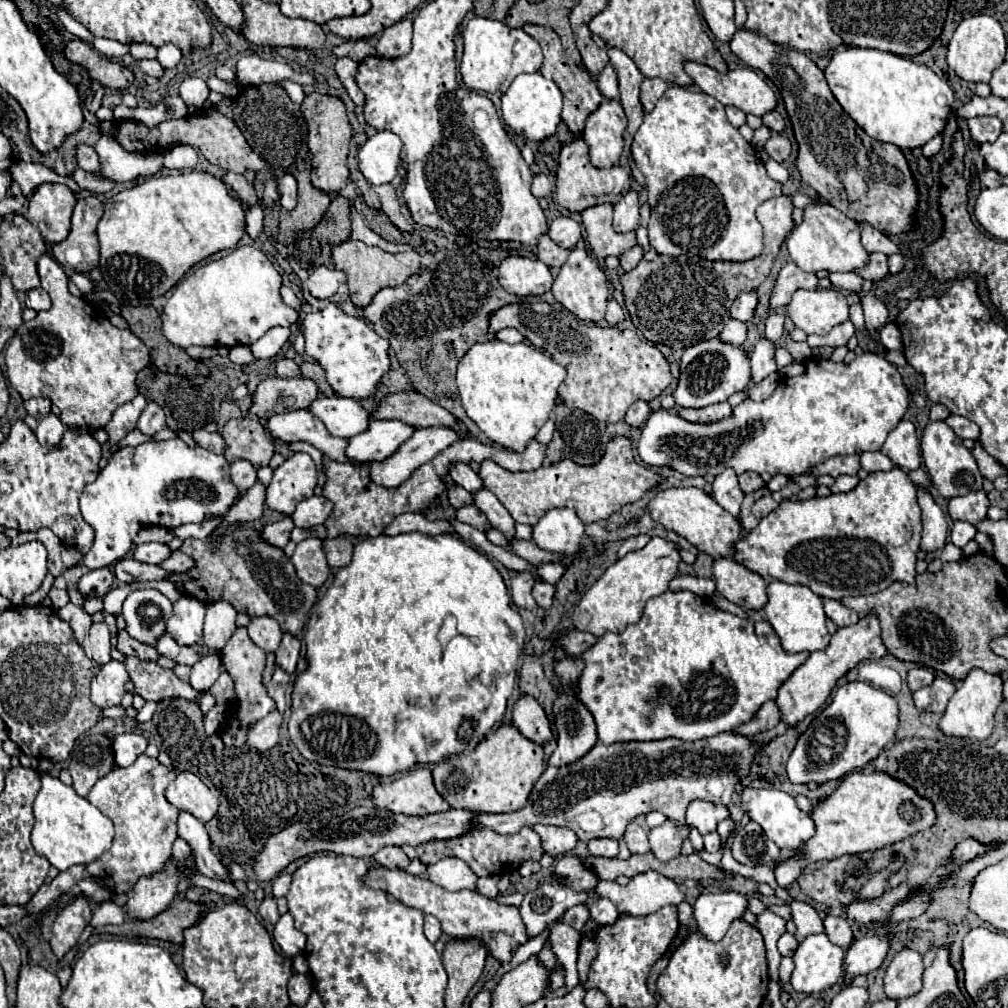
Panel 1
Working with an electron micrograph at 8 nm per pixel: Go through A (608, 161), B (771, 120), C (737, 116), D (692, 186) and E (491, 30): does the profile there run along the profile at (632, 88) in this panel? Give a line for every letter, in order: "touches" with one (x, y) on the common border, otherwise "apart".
A: touches (625, 116)
B: apart
C: apart
D: touches (638, 127)
E: apart

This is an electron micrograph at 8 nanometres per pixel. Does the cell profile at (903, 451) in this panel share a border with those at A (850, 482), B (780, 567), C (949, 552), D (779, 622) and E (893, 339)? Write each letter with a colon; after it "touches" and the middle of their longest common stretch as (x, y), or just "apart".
A: apart
B: touches (901, 468)
C: apart
D: apart
E: apart

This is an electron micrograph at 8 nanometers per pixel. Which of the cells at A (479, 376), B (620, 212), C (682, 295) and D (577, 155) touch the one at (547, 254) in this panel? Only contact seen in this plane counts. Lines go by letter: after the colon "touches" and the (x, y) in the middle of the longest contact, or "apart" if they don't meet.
A: apart
B: apart
C: apart
D: apart

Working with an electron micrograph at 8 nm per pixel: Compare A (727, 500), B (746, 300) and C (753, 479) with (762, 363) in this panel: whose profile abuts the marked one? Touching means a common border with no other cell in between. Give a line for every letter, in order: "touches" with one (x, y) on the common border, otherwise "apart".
A: apart
B: apart
C: apart

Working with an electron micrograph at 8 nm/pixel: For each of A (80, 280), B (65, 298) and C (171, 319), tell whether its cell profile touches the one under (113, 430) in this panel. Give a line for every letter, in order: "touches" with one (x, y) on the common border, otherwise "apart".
A: apart
B: touches (117, 407)
C: apart

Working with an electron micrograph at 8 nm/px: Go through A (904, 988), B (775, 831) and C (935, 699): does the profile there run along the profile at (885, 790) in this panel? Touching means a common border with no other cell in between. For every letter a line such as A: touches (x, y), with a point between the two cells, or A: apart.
A: apart
B: touches (809, 838)
C: apart

